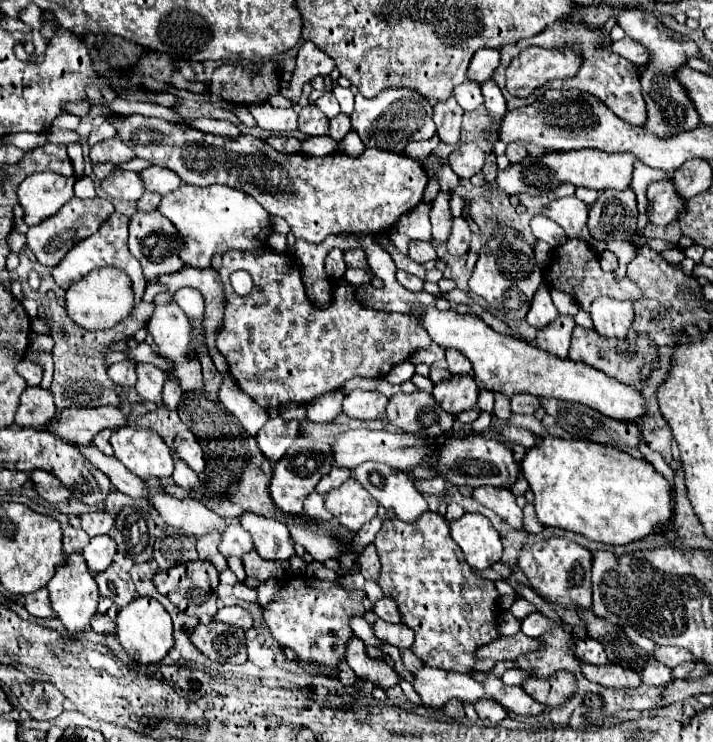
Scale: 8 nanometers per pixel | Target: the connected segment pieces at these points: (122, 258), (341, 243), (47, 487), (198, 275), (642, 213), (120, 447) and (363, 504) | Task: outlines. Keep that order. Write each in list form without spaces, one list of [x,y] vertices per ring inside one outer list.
[[[115,211],[107,221],[103,221],[103,225],[99,227],[97,233],[93,233],[91,237],[79,241],[65,255],[65,259],[57,267],[53,267],[53,279],[55,279],[55,283],[61,289],[69,289],[75,281],[79,281],[81,277],[85,277],[91,269],[105,267],[105,265],[113,265],[113,267],[123,269],[131,277],[131,281],[133,281],[133,293],[135,293],[135,307],[137,307],[141,303],[141,299],[143,299],[143,291],[145,291],[147,281],[143,277],[143,271],[141,271],[139,261],[127,249],[127,225],[129,225],[129,219],[125,215],[121,215],[121,213]]]
[[[329,235],[321,243],[307,243],[303,239],[295,241],[295,257],[303,271],[303,283],[307,289],[307,297],[319,305],[327,307],[331,301],[331,283],[325,272],[323,261],[329,253],[329,249],[339,247],[343,251],[361,247],[353,235]]]
[[[41,469],[33,471],[33,473],[31,473],[31,481],[33,481],[33,485],[35,485],[35,491],[37,491],[45,501],[49,501],[49,503],[67,501],[67,499],[71,497],[71,491],[69,491],[67,487],[63,487],[63,483],[61,483],[55,475],[51,475],[51,473],[47,473],[47,471],[41,471]]]
[[[183,267],[183,271],[177,271],[175,275],[165,275],[165,277],[157,277],[159,285],[167,287],[169,293],[173,293],[179,287],[195,287],[203,293],[205,297],[205,331],[207,331],[207,345],[209,345],[209,353],[211,359],[215,363],[215,367],[223,373],[229,375],[227,365],[223,363],[223,359],[217,355],[217,347],[215,347],[215,335],[219,333],[219,327],[223,325],[223,285],[219,279],[219,273],[213,267],[207,269],[197,269],[197,267]]]
[[[641,163],[635,165],[635,175],[633,175],[631,187],[637,195],[637,207],[639,207],[639,223],[637,223],[637,231],[635,231],[639,237],[643,237],[645,225],[649,223],[649,219],[647,219],[647,187],[649,187],[649,183],[663,179],[665,175],[667,173],[663,173],[663,170],[660,169],[651,169]]]
[[[139,425],[119,427],[111,435],[115,457],[137,477],[171,477],[173,457],[165,441],[151,429]]]
[[[353,477],[347,479],[341,487],[327,493],[325,507],[337,517],[337,521],[343,527],[347,527],[353,533],[377,515],[375,499]]]

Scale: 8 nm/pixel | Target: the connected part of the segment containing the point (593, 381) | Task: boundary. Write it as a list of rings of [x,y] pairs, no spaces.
[[[425,307],[411,313],[421,319],[421,323],[437,345],[461,351],[473,363],[473,371],[479,383],[489,391],[499,391],[507,397],[515,393],[531,393],[535,397],[557,397],[563,401],[587,405],[599,411],[601,415],[621,423],[639,423],[641,417],[647,413],[647,403],[639,389],[611,379],[595,367],[555,357],[523,339],[499,335],[475,315],[439,311],[437,307]]]

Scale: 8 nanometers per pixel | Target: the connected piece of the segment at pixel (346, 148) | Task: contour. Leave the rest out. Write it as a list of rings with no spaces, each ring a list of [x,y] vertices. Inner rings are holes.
[[[349,131],[349,133],[345,135],[345,139],[341,141],[341,151],[347,153],[347,155],[351,155],[351,157],[359,157],[359,155],[363,153],[363,149],[365,149],[365,147],[363,147],[359,135],[355,135],[353,131]]]

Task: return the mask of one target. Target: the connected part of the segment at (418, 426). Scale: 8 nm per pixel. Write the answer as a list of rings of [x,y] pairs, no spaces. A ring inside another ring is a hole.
[[[427,391],[397,393],[389,399],[387,419],[403,431],[415,431],[425,435],[443,435],[453,427],[455,417],[439,407]]]

